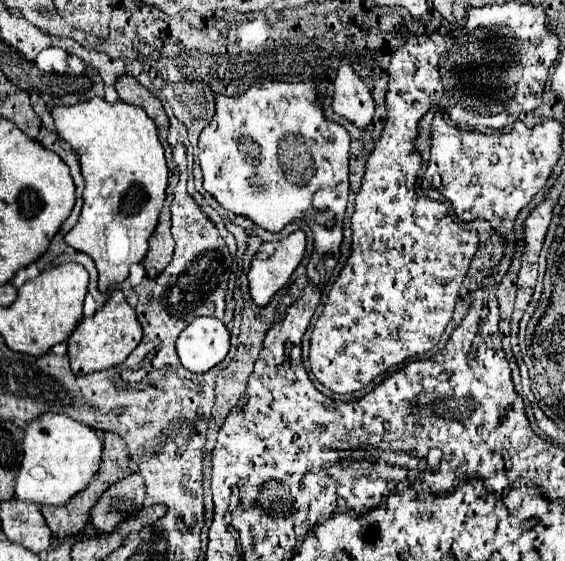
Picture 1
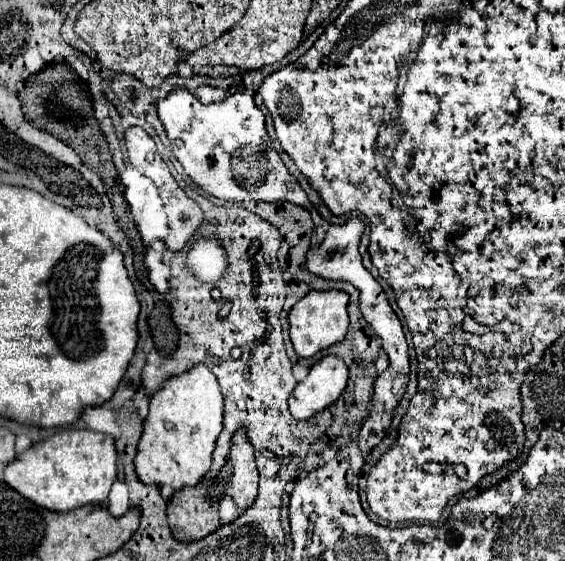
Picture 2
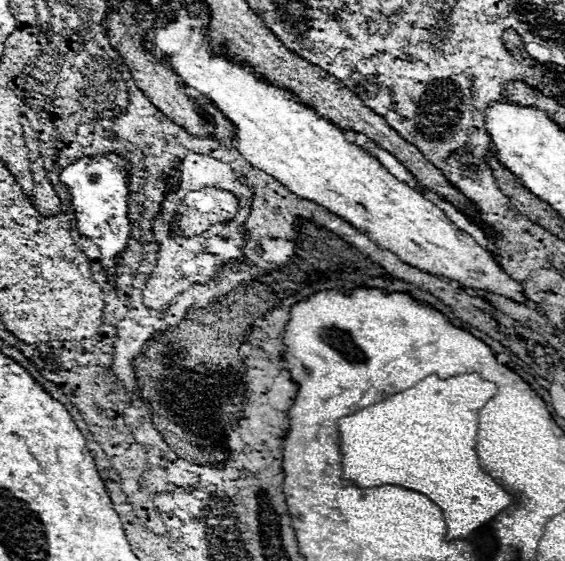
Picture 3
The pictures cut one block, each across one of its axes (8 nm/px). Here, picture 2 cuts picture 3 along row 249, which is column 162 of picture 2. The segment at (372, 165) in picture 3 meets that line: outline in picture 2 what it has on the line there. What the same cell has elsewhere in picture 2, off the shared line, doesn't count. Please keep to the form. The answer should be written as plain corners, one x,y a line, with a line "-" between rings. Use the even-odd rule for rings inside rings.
200,362
164,380
162,390
154,392
150,400
142,428
134,458
138,478
144,484
168,484
172,490
198,484
208,474
216,438
222,430
222,394
214,372

